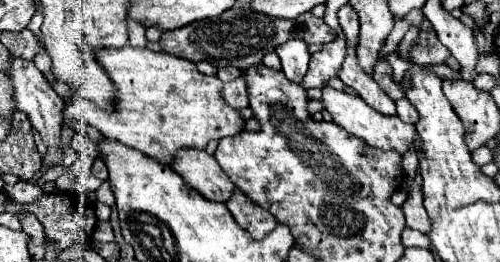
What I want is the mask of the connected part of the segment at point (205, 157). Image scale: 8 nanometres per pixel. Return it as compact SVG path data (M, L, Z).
M183 150L173 170L179 172L191 188L211 202L227 202L235 192L231 180L223 174L215 158L203 150Z

